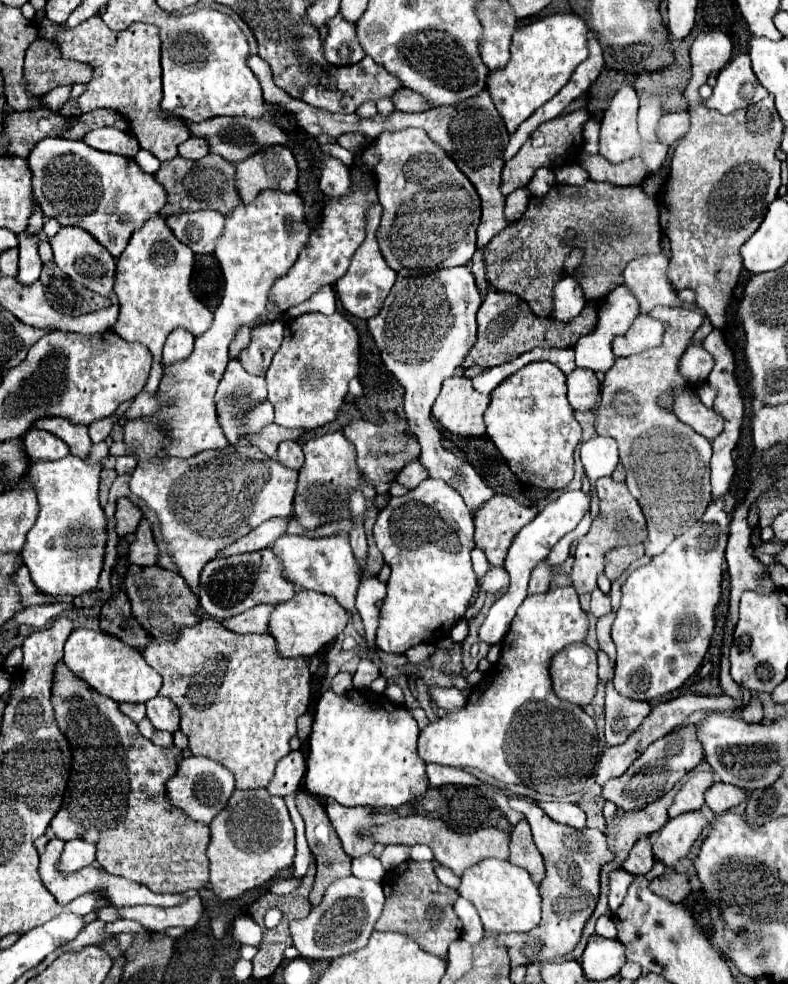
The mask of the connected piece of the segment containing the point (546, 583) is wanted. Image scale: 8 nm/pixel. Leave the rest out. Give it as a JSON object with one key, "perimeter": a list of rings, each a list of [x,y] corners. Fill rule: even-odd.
{"perimeter":[[[540,560],[532,574],[530,574],[530,584],[528,584],[528,594],[542,594],[542,592],[548,592],[550,588],[550,582],[552,582],[552,566],[548,564],[548,560]]]}

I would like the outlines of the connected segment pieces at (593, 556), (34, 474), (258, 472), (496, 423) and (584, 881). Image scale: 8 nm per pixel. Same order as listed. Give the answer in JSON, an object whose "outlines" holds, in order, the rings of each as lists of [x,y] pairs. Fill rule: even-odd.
{"outlines":[[[[612,476],[600,478],[598,498],[600,498],[600,514],[592,522],[588,534],[584,534],[576,546],[576,566],[572,568],[572,586],[576,588],[578,594],[586,594],[596,588],[596,576],[604,570],[604,554],[608,550],[628,544],[640,544],[648,536],[644,514],[624,482],[616,482]]],[[[66,456],[62,460],[28,460],[26,466],[26,484],[30,484],[36,490],[38,498],[38,518],[36,524],[30,528],[26,536],[26,544],[22,550],[22,560],[30,570],[32,582],[38,588],[38,592],[48,596],[69,595],[81,596],[96,588],[98,574],[102,570],[102,558],[104,558],[104,546],[106,546],[106,516],[98,502],[98,476],[100,476],[102,464],[86,464],[78,456]]],[[[228,404],[228,420],[218,422],[230,442],[226,448],[206,450],[188,460],[138,458],[138,466],[130,478],[130,492],[142,498],[158,516],[168,556],[192,592],[198,592],[202,566],[222,548],[234,544],[264,520],[290,516],[292,512],[298,470],[282,466],[252,444],[234,444],[238,442],[238,426],[234,424],[238,412],[242,408]]],[[[530,362],[498,384],[484,422],[488,438],[522,484],[560,490],[572,480],[572,454],[580,444],[582,430],[566,400],[566,376],[552,362]]],[[[510,798],[510,806],[526,816],[532,828],[534,842],[546,864],[546,878],[540,884],[540,896],[542,896],[540,924],[524,934],[498,936],[498,942],[508,948],[510,966],[518,968],[526,964],[540,964],[546,960],[560,958],[576,948],[588,918],[592,916],[598,904],[600,868],[614,860],[614,852],[604,842],[604,834],[600,830],[592,830],[592,828],[570,830],[568,826],[562,826],[546,818],[542,808],[538,808],[528,798]]]]}

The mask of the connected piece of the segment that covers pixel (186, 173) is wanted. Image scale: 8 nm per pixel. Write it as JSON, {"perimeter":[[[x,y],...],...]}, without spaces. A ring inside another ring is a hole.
{"perimeter":[[[206,154],[200,160],[184,160],[180,156],[166,160],[160,164],[158,172],[154,178],[164,186],[168,200],[166,206],[160,210],[164,218],[178,214],[178,212],[190,212],[190,210],[204,210],[204,208],[214,208],[220,210],[222,214],[230,212],[234,204],[240,202],[238,192],[234,188],[234,164],[226,162],[218,154]]]}

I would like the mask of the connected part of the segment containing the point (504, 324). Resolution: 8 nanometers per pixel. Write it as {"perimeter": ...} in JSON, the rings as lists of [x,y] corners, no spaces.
{"perimeter":[[[488,290],[480,310],[478,310],[478,340],[470,354],[466,356],[466,366],[472,364],[486,364],[486,366],[498,366],[504,362],[510,362],[518,358],[520,354],[536,348],[536,346],[556,346],[556,348],[572,348],[580,336],[590,334],[596,328],[598,320],[598,308],[594,304],[586,304],[584,310],[568,320],[560,322],[554,318],[540,318],[536,316],[530,306],[518,298],[516,294],[508,292],[498,292],[498,290]]]}

